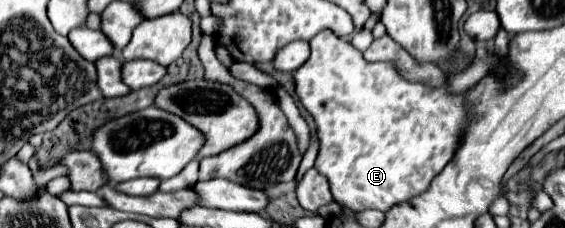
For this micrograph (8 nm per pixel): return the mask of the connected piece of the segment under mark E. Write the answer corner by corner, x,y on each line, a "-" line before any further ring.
321,31
309,41
309,59
293,71
295,93
301,105
311,113
317,125
319,155
315,167
329,179
331,193
337,203
353,209
379,209
389,211
393,205
403,203
421,191
427,191
429,183
451,161
455,151
463,143
463,135
471,121
471,113
465,107
465,93
451,95
449,79
459,73
459,61
453,69
445,71
445,83
441,87
429,87
423,83
411,83
403,79
393,63
367,63
363,53
349,41
343,41
333,31

